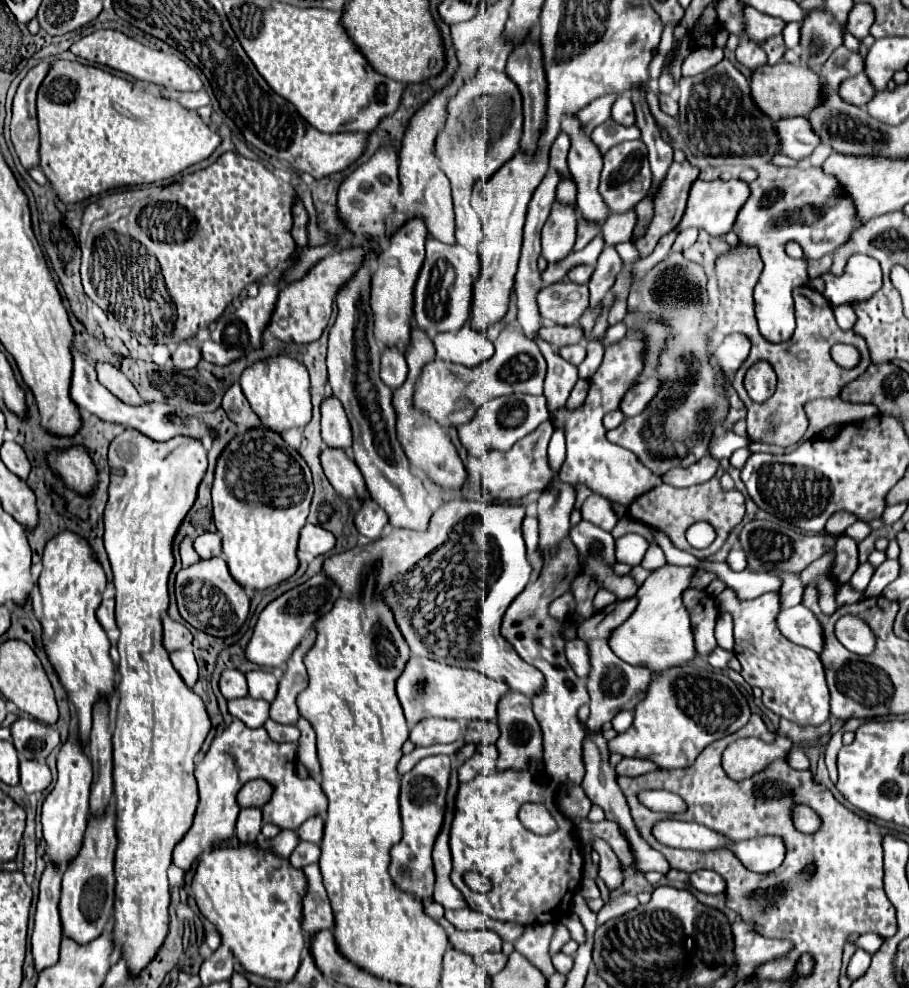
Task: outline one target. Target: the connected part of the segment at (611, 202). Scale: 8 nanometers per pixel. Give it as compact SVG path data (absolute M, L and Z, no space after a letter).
M640 139L624 141L604 153L604 169L600 173L598 193L602 195L610 215L634 209L650 185L652 185L652 173L648 171L648 151L644 151L644 143L640 143Z

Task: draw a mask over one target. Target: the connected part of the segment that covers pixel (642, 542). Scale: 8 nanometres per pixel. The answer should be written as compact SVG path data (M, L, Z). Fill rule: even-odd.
M626 533L620 539L616 539L616 557L620 563L640 565L646 549L648 549L648 541L642 535Z

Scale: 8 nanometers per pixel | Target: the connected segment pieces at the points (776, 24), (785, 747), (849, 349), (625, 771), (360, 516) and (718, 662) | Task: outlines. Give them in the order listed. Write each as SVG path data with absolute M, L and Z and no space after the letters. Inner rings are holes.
M746 7L744 15L746 15L746 37L756 43L762 43L774 35L782 35L786 27L786 21L764 15L752 7Z
M776 735L774 743L760 739L738 739L730 743L722 755L722 767L732 779L748 779L754 773L768 767L772 761L786 757L794 741L784 735Z
M844 345L842 349L832 349L832 359L840 365L840 367L846 367L846 369L852 369L856 367L856 363L860 363L860 353L858 349L854 349L852 345Z
M622 759L616 765L616 773L618 775L628 775L628 777L644 775L644 773L656 771L656 769L660 769L660 767L656 763L652 763L652 761L646 761L646 759Z
M368 499L368 503L364 507L360 507L360 511L356 513L356 529L360 531L360 535L368 537L368 539L378 539L384 531L384 527L388 525L388 515L384 509L376 507L376 503L372 503L372 499Z
M716 647L716 649L710 653L710 657L708 657L708 663L710 663L712 667L716 667L716 669L726 669L726 667L728 667L728 661L730 661L730 653L724 651L724 649L720 649L720 647Z

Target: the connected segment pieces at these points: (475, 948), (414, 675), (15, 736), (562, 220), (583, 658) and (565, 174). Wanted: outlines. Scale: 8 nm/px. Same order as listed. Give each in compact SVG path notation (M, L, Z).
M454 931L450 941L456 949L480 959L486 951L502 951L502 939L494 931Z
M414 655L408 659L402 675L396 679L396 693L402 703L408 727L414 727L426 717L456 719L464 725L464 730L472 720L496 721L496 705L508 691L510 687L506 683L488 679L482 671L460 669Z
M18 719L12 727L12 741L20 757L34 759L44 763L46 757L54 747L60 743L58 731L54 731L50 725L42 725L34 719Z
M552 205L552 213L542 231L542 257L548 263L570 255L576 239L576 211L570 205Z
M580 637L570 639L568 641L568 661L572 663L572 669L576 671L576 675L580 675L582 679L588 677L590 671L590 651L588 651L588 643L582 641Z
M560 133L554 143L552 143L552 149L550 149L550 167L556 169L560 173L560 179L572 179L570 171L568 171L568 165L566 165L566 155L568 155L568 135Z

